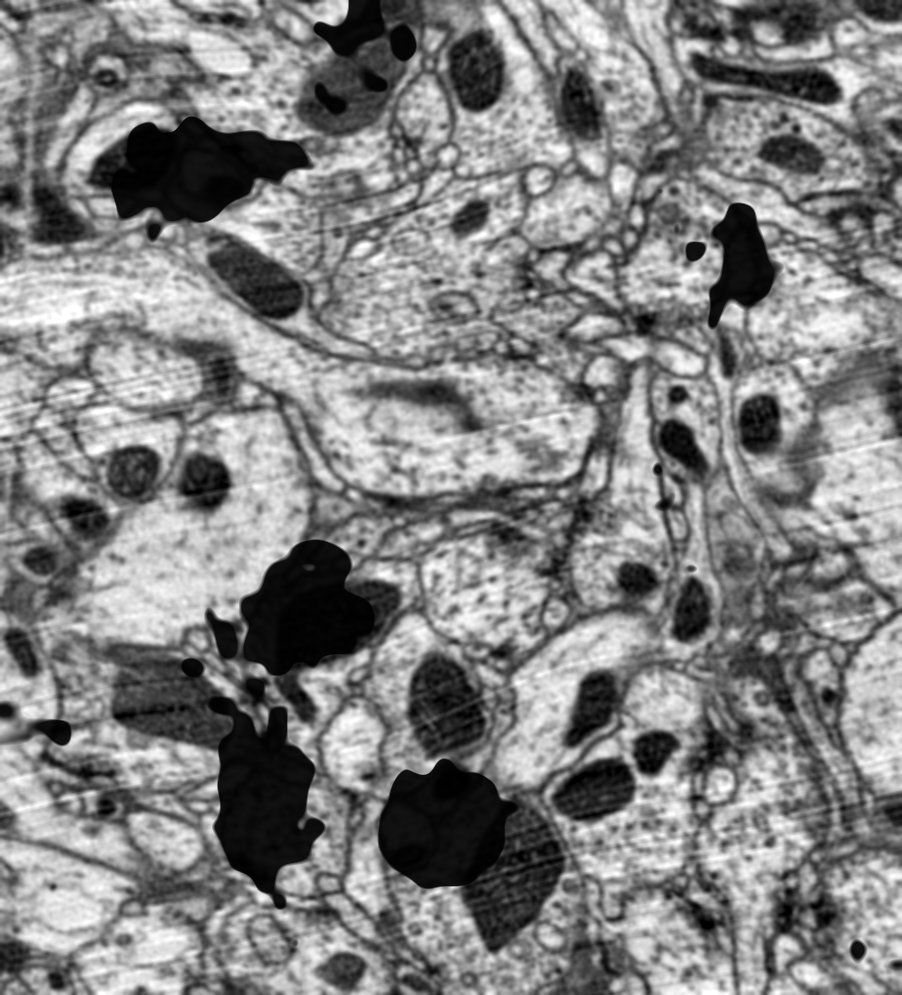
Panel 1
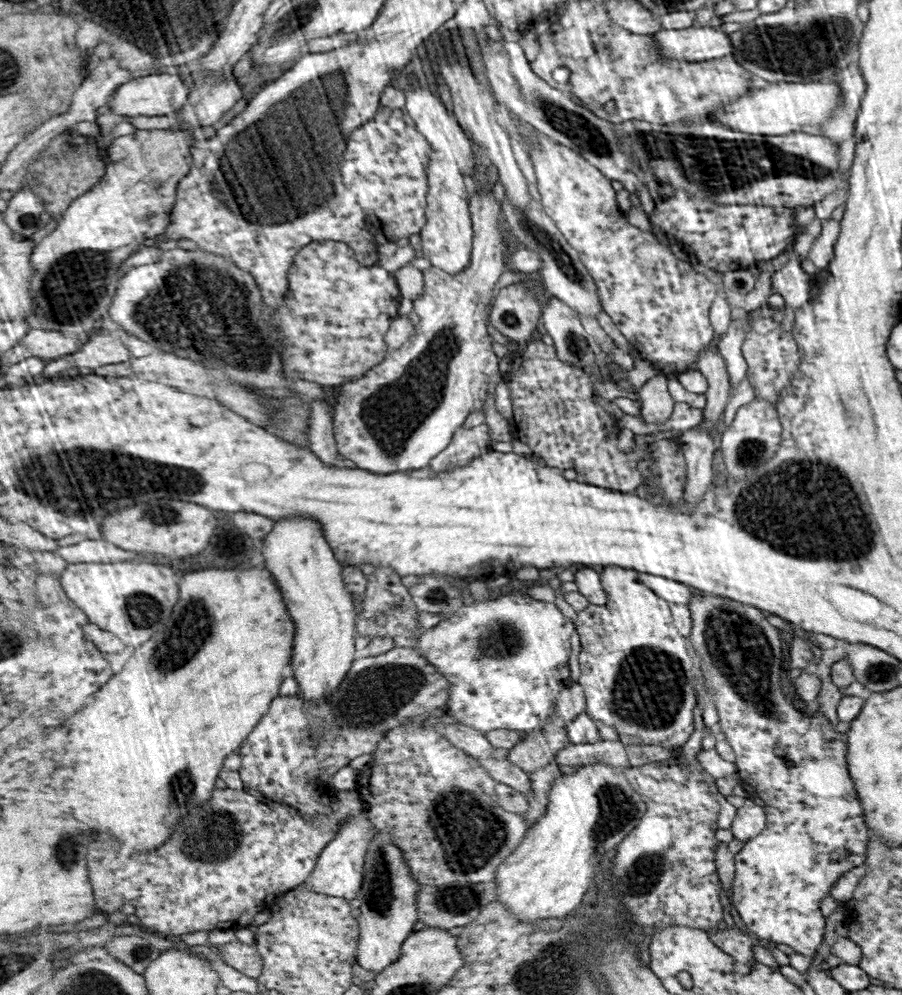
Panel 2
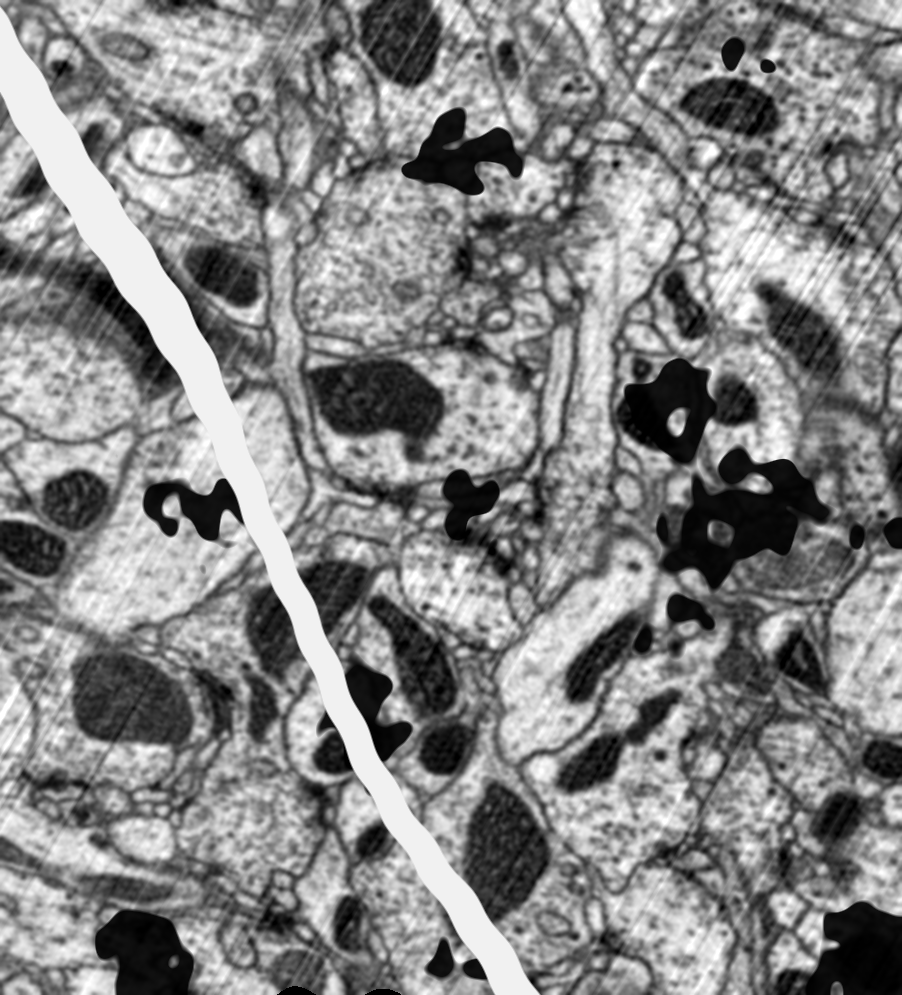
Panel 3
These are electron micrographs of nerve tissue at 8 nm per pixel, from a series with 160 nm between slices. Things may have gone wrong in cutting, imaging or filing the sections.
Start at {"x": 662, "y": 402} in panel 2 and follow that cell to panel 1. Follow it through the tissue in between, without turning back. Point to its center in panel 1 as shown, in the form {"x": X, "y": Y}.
{"x": 633, "y": 348}

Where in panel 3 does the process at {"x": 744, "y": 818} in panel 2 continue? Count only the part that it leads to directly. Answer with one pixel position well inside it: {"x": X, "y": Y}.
{"x": 709, "y": 761}

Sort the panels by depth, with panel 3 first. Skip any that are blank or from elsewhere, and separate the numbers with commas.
3, 1, 2

